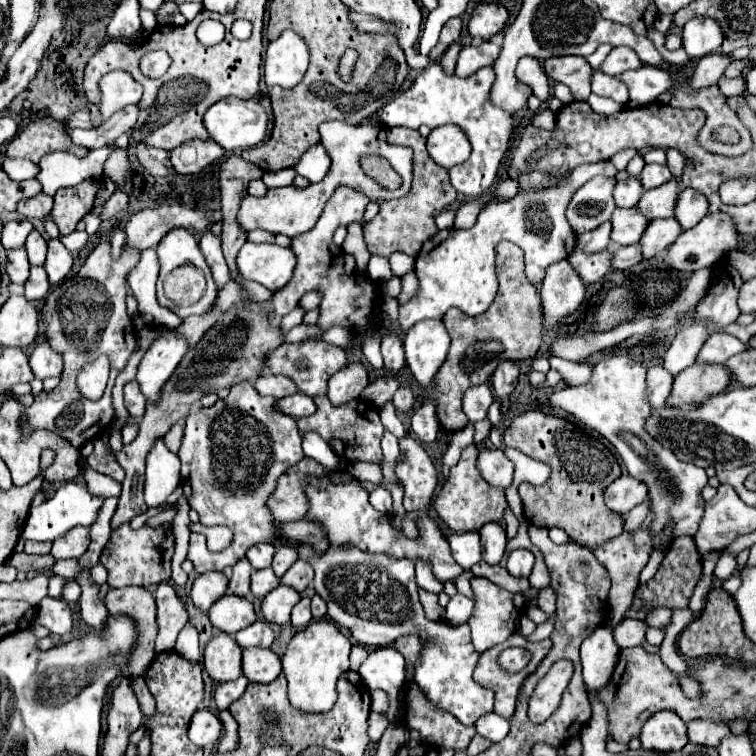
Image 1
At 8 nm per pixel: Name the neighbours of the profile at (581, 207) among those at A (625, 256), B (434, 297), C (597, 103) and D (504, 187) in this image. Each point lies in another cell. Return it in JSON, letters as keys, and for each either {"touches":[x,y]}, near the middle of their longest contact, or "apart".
{"A":"apart","B":{"touches":[573,195]},"C":"apart","D":"apart"}

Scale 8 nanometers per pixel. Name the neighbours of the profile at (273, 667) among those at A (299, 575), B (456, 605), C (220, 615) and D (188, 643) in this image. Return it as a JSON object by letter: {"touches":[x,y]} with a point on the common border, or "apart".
{"A":"apart","B":"apart","C":"apart","D":"apart"}

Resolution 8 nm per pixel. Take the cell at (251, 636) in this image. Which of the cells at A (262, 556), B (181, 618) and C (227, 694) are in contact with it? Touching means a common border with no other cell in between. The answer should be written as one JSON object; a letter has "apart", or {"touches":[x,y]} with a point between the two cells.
{"A":"apart","B":"apart","C":"apart"}

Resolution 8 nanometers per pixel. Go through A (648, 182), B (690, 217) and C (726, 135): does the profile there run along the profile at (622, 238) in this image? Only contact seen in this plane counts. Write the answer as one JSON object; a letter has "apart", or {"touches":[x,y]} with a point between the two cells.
{"A":"apart","B":"apart","C":"apart"}

